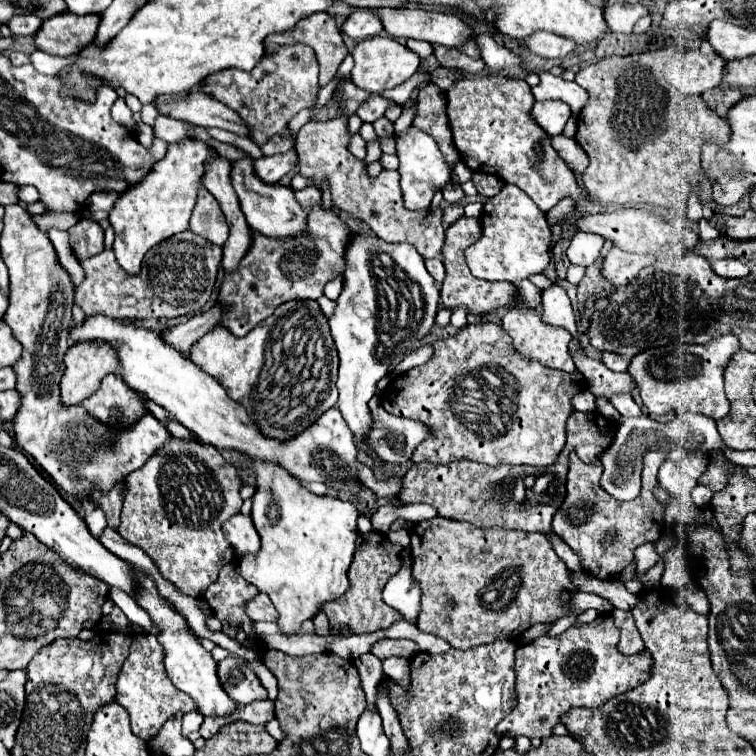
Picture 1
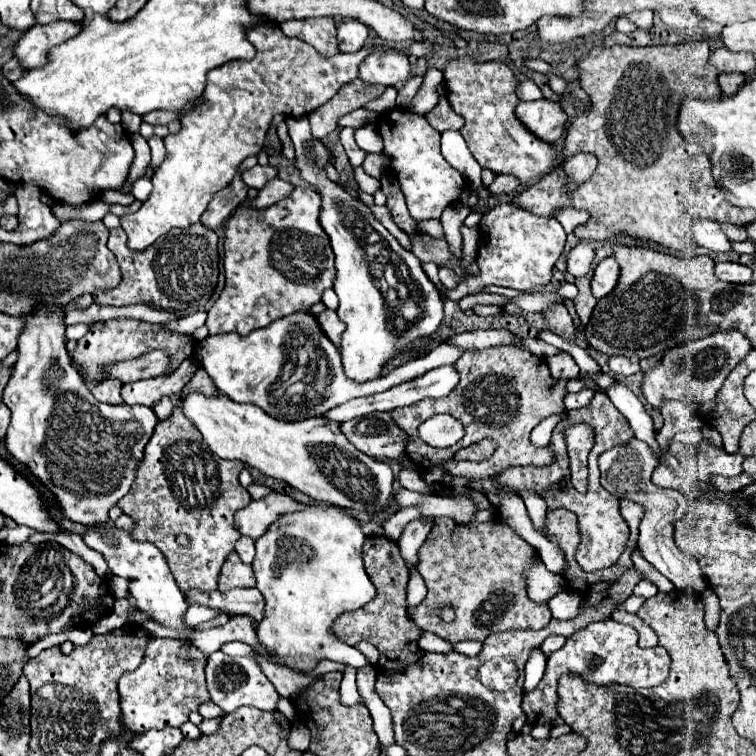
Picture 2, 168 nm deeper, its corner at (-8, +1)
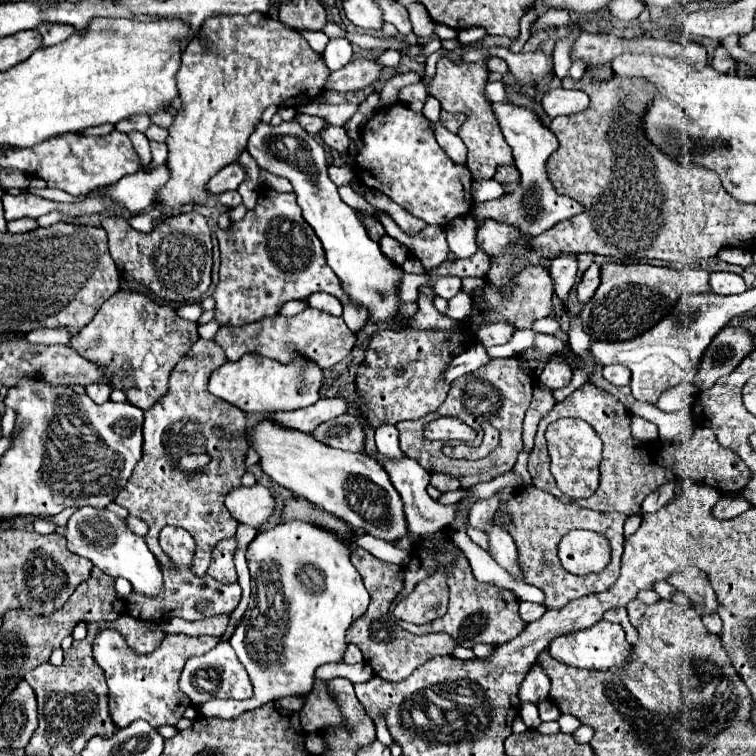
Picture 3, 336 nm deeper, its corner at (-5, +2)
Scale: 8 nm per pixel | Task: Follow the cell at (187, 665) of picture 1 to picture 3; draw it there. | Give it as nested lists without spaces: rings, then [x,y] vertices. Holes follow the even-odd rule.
[[[92,506],[78,508],[68,520],[64,536],[70,552],[88,558],[94,566],[98,566],[102,572],[106,572],[112,578],[118,576],[128,578],[128,582],[136,592],[146,596],[156,596],[162,590],[162,570],[158,566],[158,560],[146,546],[144,538],[136,536],[128,528],[126,520],[118,518],[114,512],[108,512],[106,508],[104,510],[92,508]]]

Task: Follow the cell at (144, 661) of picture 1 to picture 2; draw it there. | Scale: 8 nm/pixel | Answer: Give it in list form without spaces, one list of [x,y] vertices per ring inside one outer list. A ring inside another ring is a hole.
[[[149,639],[143,663],[131,673],[123,673],[119,679],[121,695],[121,721],[127,729],[135,733],[145,733],[149,729],[181,727],[189,721],[189,713],[197,711],[199,705],[207,703],[211,697],[207,693],[205,673],[201,661],[187,661],[179,653],[179,645],[173,639]]]

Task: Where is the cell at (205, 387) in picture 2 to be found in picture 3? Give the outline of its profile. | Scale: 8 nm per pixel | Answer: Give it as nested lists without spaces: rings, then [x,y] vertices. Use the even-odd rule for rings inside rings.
[[[200,338],[184,354],[180,364],[176,364],[176,368],[172,370],[172,376],[168,380],[168,392],[164,394],[164,398],[160,398],[150,410],[144,412],[144,454],[142,454],[142,460],[136,464],[132,476],[128,478],[128,484],[124,486],[124,490],[120,490],[120,494],[114,500],[116,504],[124,506],[132,516],[138,516],[148,524],[148,534],[144,536],[144,540],[162,564],[166,564],[168,558],[162,552],[162,548],[158,546],[160,530],[164,526],[180,526],[180,528],[188,530],[192,534],[192,538],[196,540],[196,554],[194,554],[194,566],[192,566],[192,572],[196,576],[206,574],[212,548],[220,540],[232,538],[236,532],[238,522],[232,518],[232,514],[224,506],[224,496],[232,488],[240,486],[240,476],[244,476],[244,472],[246,472],[246,466],[244,466],[246,452],[248,452],[248,440],[244,436],[246,414],[236,406],[226,404],[224,400],[218,400],[216,396],[212,396],[206,390],[210,374],[216,368],[220,368],[224,362],[226,362],[226,354],[216,344],[216,340]],[[216,428],[222,430],[228,436],[228,440],[216,438],[214,436]]]

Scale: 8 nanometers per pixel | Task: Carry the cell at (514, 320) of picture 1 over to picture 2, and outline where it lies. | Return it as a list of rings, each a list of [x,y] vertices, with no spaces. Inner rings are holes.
[[[561,351],[553,357],[547,357],[547,365],[549,365],[549,371],[555,379],[575,379],[575,377],[579,377],[579,365],[575,363],[575,359],[567,351]]]

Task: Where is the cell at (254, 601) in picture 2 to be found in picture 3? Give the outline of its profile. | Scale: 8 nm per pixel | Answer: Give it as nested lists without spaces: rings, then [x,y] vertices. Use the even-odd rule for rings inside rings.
[[[166,526],[160,532],[160,548],[168,554],[172,560],[172,566],[166,568],[160,564],[164,570],[164,592],[160,596],[140,596],[140,592],[128,594],[126,598],[126,612],[132,618],[140,618],[144,622],[156,622],[162,624],[166,618],[184,618],[184,620],[200,620],[208,616],[218,616],[218,614],[232,614],[232,610],[240,602],[240,586],[238,584],[220,584],[212,580],[212,576],[194,576],[192,574],[192,556],[194,556],[194,540],[184,528],[174,528]]]

